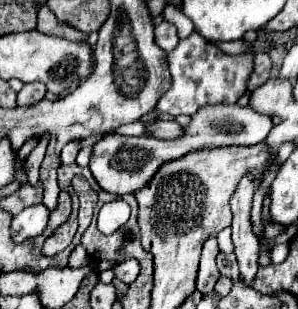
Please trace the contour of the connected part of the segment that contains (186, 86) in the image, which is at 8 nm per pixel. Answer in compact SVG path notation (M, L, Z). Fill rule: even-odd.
M192 33L186 39L182 39L174 51L168 53L168 65L172 73L172 87L162 95L156 109L160 113L170 113L178 117L182 113L194 115L200 107L206 107L206 105L236 103L240 95L248 91L246 83L252 75L254 59L252 59L252 53L228 55L220 51L216 45L206 43L200 35Z

